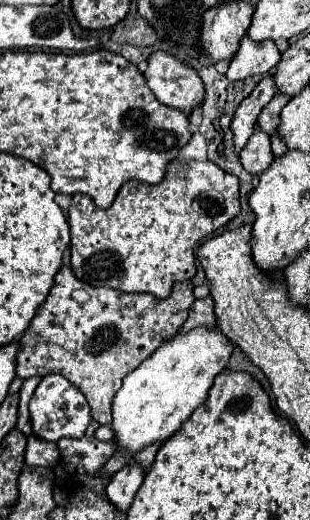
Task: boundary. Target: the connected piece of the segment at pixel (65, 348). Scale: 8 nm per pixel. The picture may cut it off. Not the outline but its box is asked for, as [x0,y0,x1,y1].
[17,265,195,425]

